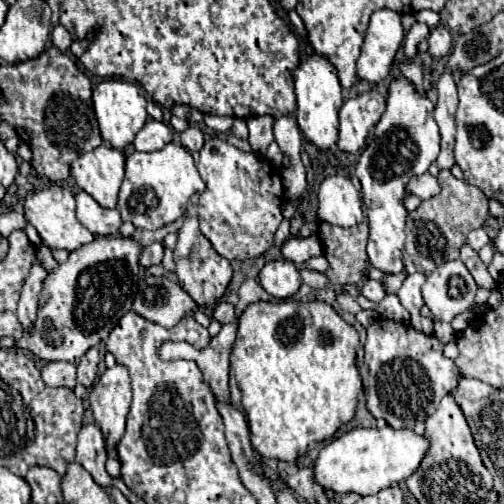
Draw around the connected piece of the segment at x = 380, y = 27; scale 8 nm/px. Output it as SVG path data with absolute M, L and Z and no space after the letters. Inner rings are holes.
M376 10L366 30L362 54L358 58L358 78L380 82L388 76L394 56L404 40L400 14L392 10Z

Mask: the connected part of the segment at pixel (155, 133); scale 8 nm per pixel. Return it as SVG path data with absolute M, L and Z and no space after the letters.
M150 118L144 124L144 128L136 134L134 146L136 150L142 152L156 152L162 150L170 140L172 140L172 128L168 128L164 122L156 122Z

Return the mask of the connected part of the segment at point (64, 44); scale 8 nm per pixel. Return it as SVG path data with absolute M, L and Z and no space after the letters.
M62 24L54 26L54 30L52 30L52 44L54 44L56 48L60 48L62 52L66 52L66 50L70 48L72 36L70 36L70 32L68 32Z

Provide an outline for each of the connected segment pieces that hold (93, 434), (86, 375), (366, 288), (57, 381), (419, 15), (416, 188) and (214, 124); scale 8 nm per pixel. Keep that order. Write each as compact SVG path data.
M96 422L84 424L82 430L78 432L78 446L76 446L76 462L82 464L92 478L100 486L110 486L112 478L104 470L106 462L106 442L102 436L102 430Z
M90 348L78 364L78 382L84 384L86 388L90 388L94 384L94 378L96 378L96 372L98 372L98 362L100 362L98 348Z
M366 280L364 286L362 286L362 290L360 290L360 294L366 296L368 300L372 300L372 302L380 302L386 296L382 284L376 282L376 280Z
M48 362L42 366L42 380L48 386L76 386L76 366L68 362Z
M422 10L420 12L413 13L413 16L416 21L425 23L430 28L437 26L440 21L439 14L431 10Z
M424 172L422 176L414 176L408 182L408 192L426 200L426 198L432 198L432 196L440 194L440 182L430 172Z
M206 114L204 122L206 122L208 128L212 128L216 132L224 132L224 134L230 132L232 124L234 124L234 120L230 116L212 116L212 114Z

